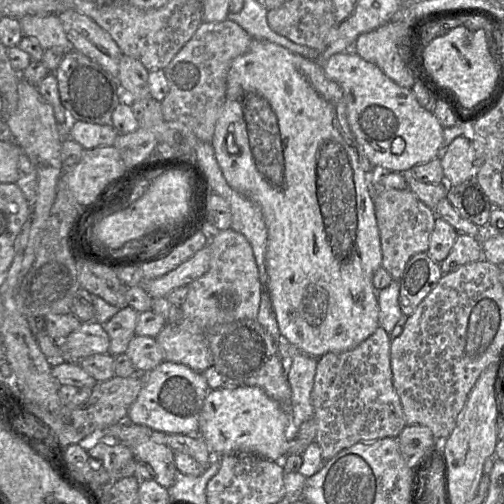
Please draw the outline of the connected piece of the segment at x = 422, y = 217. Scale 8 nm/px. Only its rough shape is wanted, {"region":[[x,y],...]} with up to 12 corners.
{"region":[[410,189],[374,196],[382,264],[399,281],[436,213]]}

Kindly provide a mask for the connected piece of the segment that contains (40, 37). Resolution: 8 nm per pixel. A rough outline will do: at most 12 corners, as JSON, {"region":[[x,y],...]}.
{"region":[[58,14],[25,15],[23,35],[43,49],[74,50]]}

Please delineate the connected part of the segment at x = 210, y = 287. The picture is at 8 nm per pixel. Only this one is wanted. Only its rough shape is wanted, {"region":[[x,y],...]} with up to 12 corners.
{"region":[[231,228],[208,232],[209,269],[183,318],[156,337],[164,361],[213,366],[205,326],[256,319],[253,250]]}

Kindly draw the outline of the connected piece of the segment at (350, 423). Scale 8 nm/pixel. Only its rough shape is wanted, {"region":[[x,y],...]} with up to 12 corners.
{"region":[[380,326],[318,358],[324,462],[406,426]]}

